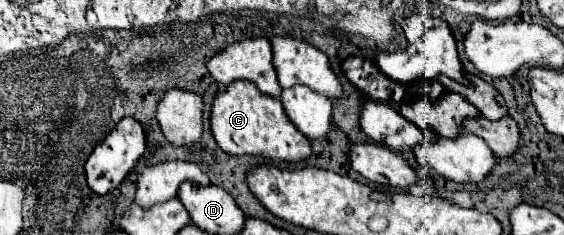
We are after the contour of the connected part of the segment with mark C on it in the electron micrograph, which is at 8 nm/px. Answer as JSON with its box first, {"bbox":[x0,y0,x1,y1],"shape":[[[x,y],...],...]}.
{"bbox":[210,83,310,163],"shape":[[[232,83],[232,87],[218,93],[214,99],[210,123],[216,143],[228,155],[260,155],[288,163],[304,161],[310,155],[310,141],[304,139],[304,135],[296,131],[292,121],[284,115],[280,99],[272,99],[270,95],[260,93],[256,87],[252,87],[252,83]]]}

